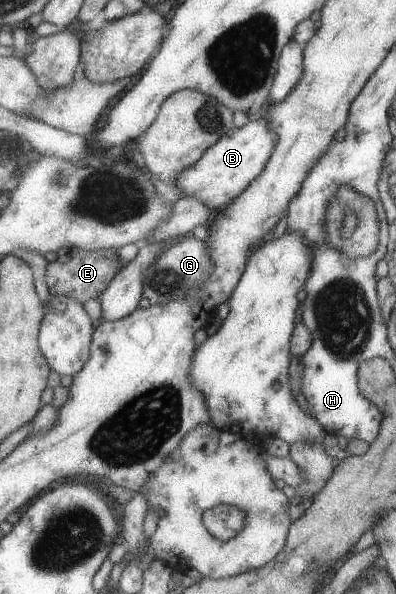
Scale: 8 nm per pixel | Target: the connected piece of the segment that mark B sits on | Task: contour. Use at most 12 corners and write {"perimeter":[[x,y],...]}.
{"perimeter":[[265,117],[230,130],[174,184],[210,210],[242,195],[277,143]]}

